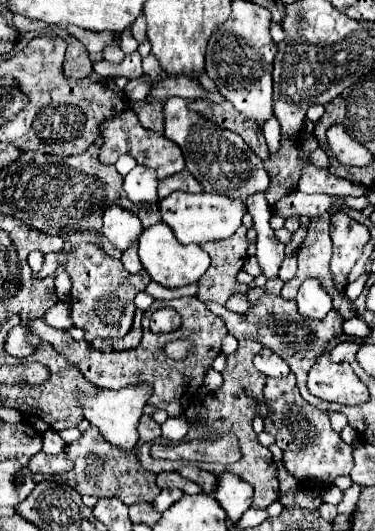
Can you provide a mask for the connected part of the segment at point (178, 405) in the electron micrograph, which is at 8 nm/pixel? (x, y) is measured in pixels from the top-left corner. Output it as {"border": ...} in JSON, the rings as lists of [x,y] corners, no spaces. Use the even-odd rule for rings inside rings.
{"border":[[[180,297],[180,299],[170,299],[170,301],[154,301],[144,311],[144,337],[142,337],[140,345],[134,347],[134,349],[128,349],[128,351],[112,351],[112,353],[96,351],[86,341],[74,341],[66,331],[50,327],[42,317],[26,321],[26,327],[32,333],[36,333],[42,341],[50,343],[60,355],[64,355],[74,367],[80,369],[80,373],[86,377],[86,381],[90,381],[96,387],[102,387],[102,389],[120,389],[120,387],[128,387],[128,385],[136,385],[136,383],[150,383],[154,393],[148,399],[148,403],[152,403],[158,409],[164,409],[170,417],[178,417],[178,415],[184,413],[184,409],[188,407],[188,403],[192,399],[192,393],[196,389],[200,389],[206,371],[212,367],[212,361],[220,353],[220,343],[222,343],[224,335],[228,335],[224,321],[220,317],[212,315],[206,309],[206,305],[202,301],[198,301],[196,297]],[[166,305],[174,307],[182,315],[182,327],[180,327],[182,329],[182,337],[190,337],[190,341],[194,341],[194,349],[190,349],[190,357],[186,357],[184,361],[168,359],[166,353],[164,353],[166,335],[156,335],[148,327],[150,315],[156,309],[166,307]]]}

